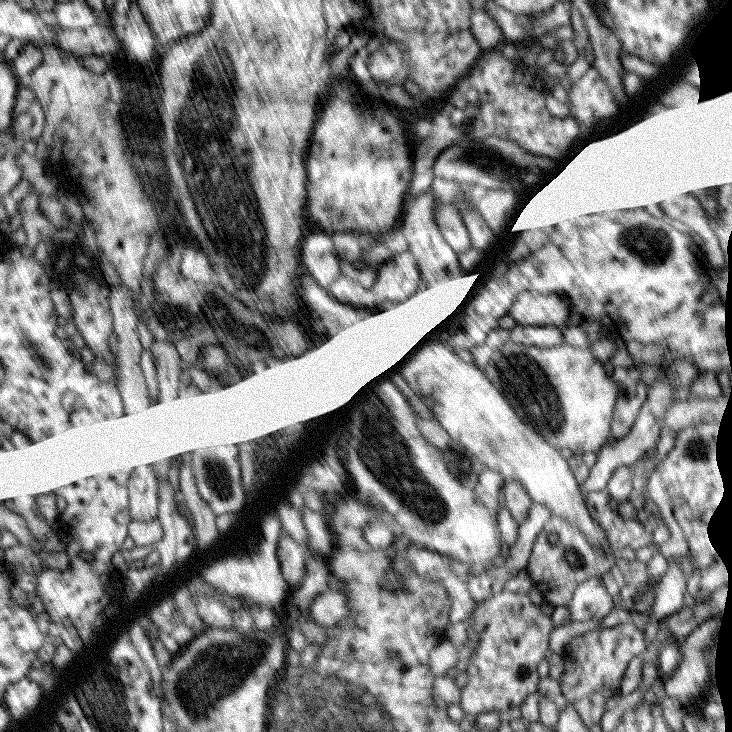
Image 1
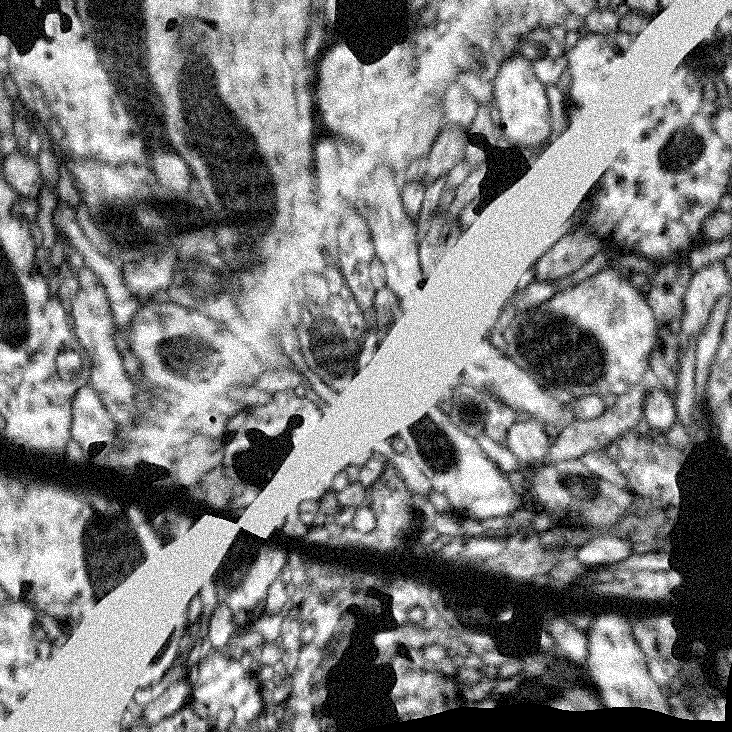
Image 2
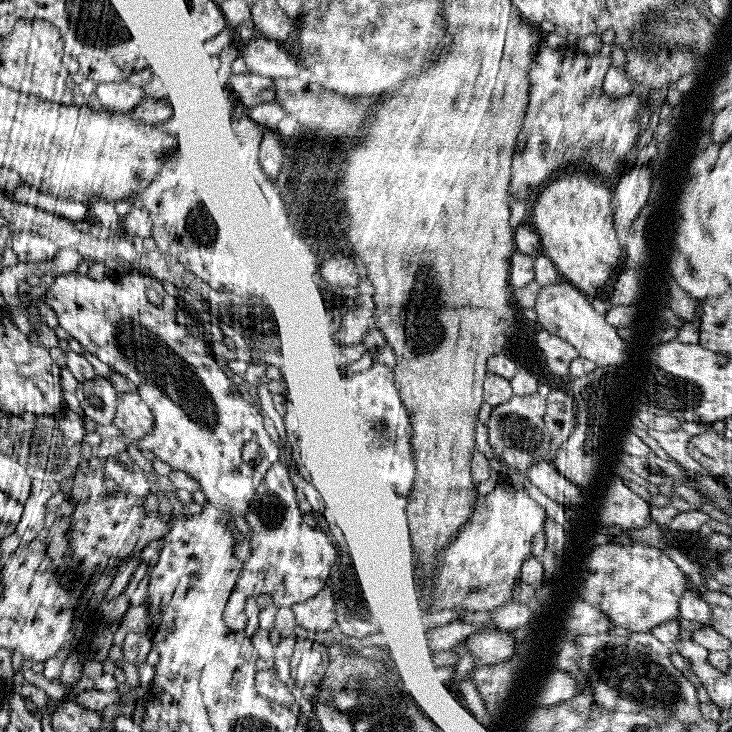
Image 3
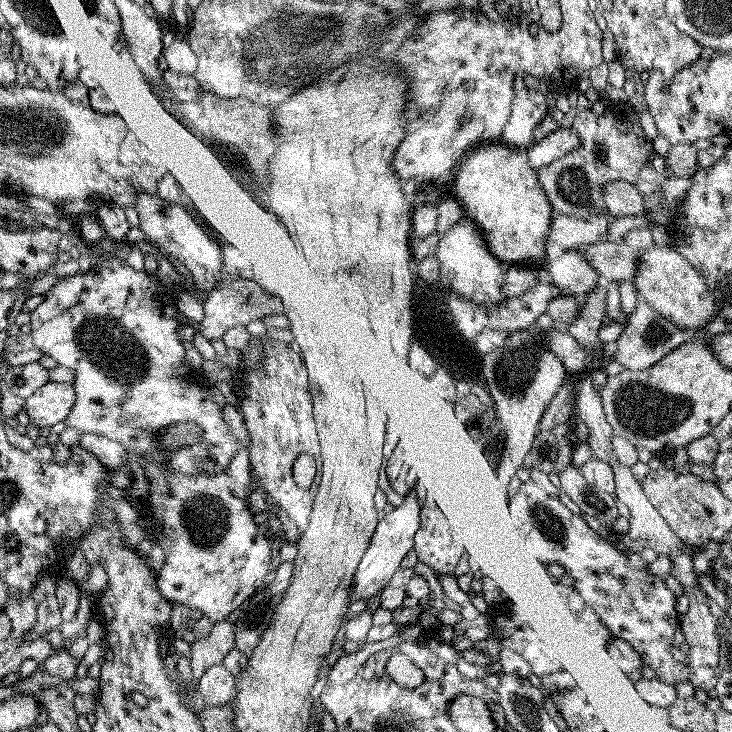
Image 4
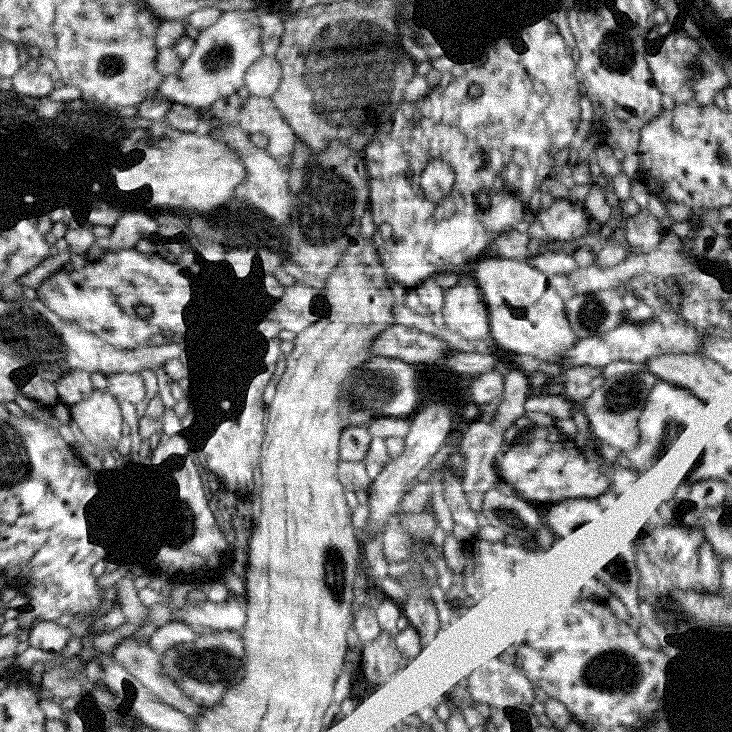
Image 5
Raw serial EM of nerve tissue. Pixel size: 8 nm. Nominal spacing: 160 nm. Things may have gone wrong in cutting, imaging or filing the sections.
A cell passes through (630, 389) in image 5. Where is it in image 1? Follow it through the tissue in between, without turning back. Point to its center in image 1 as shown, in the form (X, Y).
(533, 308)

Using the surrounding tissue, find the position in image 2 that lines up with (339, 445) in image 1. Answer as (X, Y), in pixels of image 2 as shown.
(350, 363)

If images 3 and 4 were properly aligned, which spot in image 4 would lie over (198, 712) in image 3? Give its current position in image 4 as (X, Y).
(129, 708)

